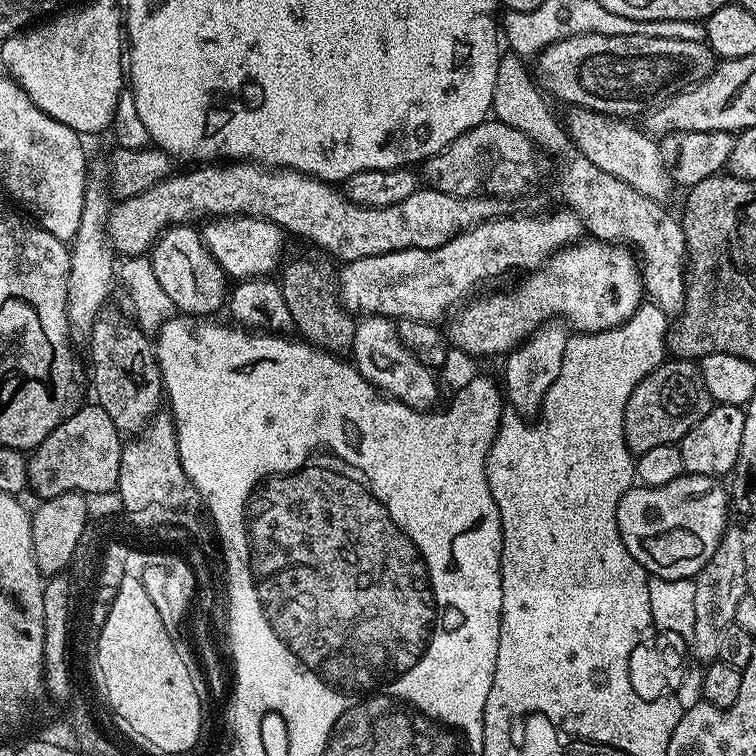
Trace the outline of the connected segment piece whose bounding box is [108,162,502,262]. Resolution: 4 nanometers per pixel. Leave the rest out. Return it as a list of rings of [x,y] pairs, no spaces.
[[[208,162],[196,166],[193,172],[180,172],[168,176],[162,182],[150,186],[142,194],[129,200],[120,200],[108,219],[108,238],[111,247],[121,257],[143,256],[151,249],[163,232],[173,224],[192,224],[207,221],[218,216],[252,216],[256,220],[269,220],[283,228],[285,233],[302,236],[312,244],[317,244],[321,253],[340,262],[366,258],[374,254],[390,254],[411,248],[437,248],[450,238],[454,238],[467,228],[501,215],[501,201],[487,194],[475,196],[451,196],[436,192],[427,186],[421,187],[410,198],[394,202],[394,206],[367,208],[356,204],[345,196],[339,187],[326,180],[315,180],[305,172],[295,172],[293,168],[269,168],[255,162]]]

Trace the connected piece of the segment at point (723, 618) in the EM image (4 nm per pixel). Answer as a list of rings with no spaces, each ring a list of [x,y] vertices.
[[[729,527],[718,542],[718,550],[710,558],[708,565],[695,576],[694,630],[690,641],[690,656],[700,666],[713,664],[720,659],[722,634],[735,624],[735,611],[742,596],[748,594],[746,586],[746,562],[742,555],[744,534],[739,527]]]

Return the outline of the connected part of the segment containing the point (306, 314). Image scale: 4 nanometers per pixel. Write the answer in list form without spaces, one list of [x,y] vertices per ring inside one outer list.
[[[315,255],[300,256],[292,261],[289,259],[283,265],[278,276],[282,298],[286,298],[295,331],[309,344],[333,354],[351,353],[357,321],[340,301],[338,272],[335,267],[332,269],[333,261],[327,255]]]

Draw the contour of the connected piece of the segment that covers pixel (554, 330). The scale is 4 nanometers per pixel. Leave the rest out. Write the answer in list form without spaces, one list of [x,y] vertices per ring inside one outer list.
[[[563,323],[542,324],[513,352],[503,357],[502,392],[516,415],[532,418],[539,413],[544,405],[544,395],[548,393],[550,386],[554,386],[554,378],[558,378],[558,370],[562,370],[562,354],[566,354],[566,342],[569,335],[569,329]]]

